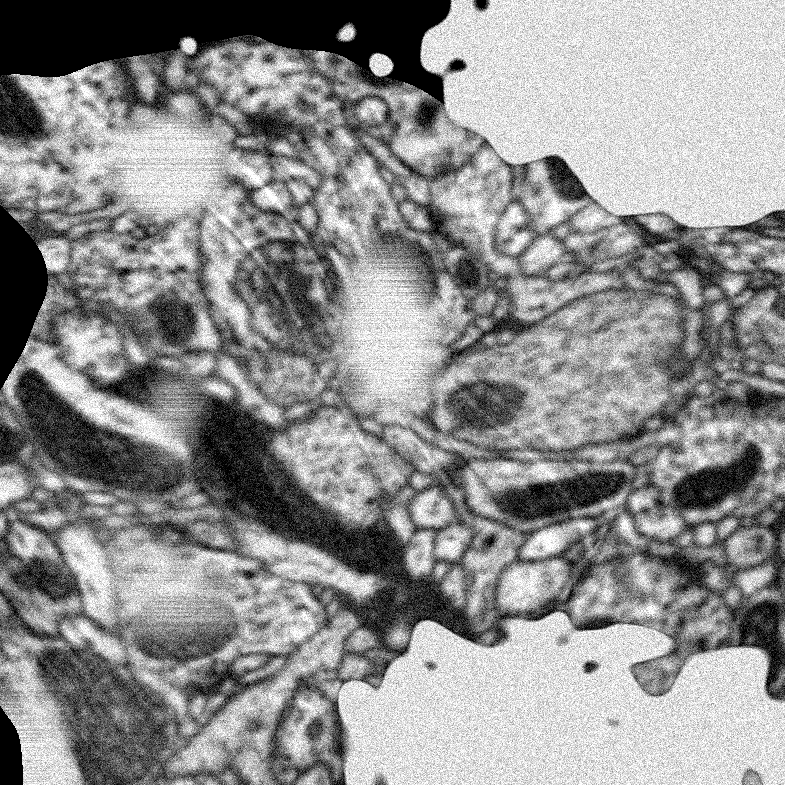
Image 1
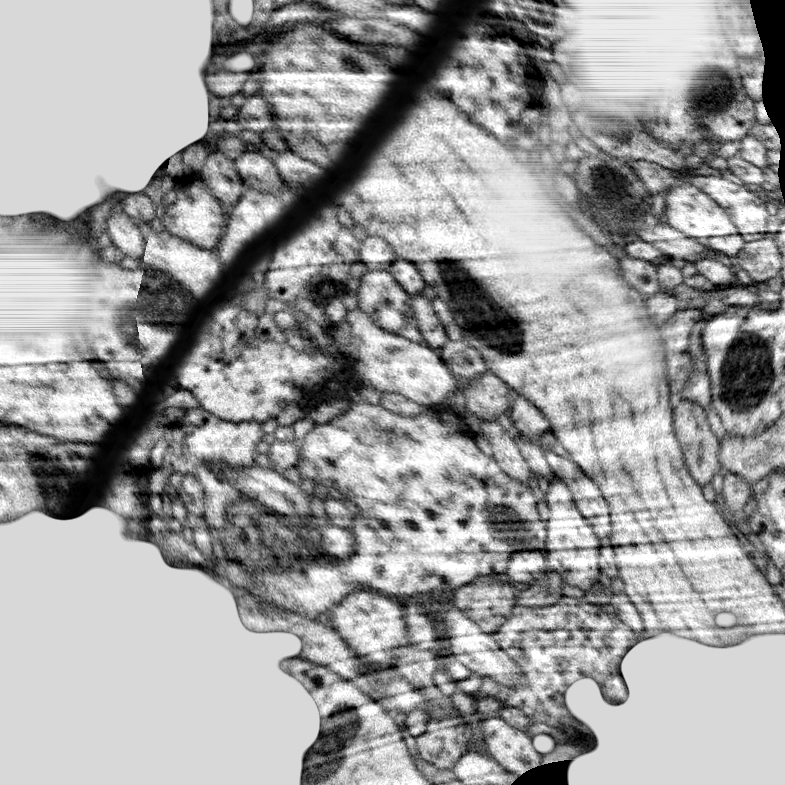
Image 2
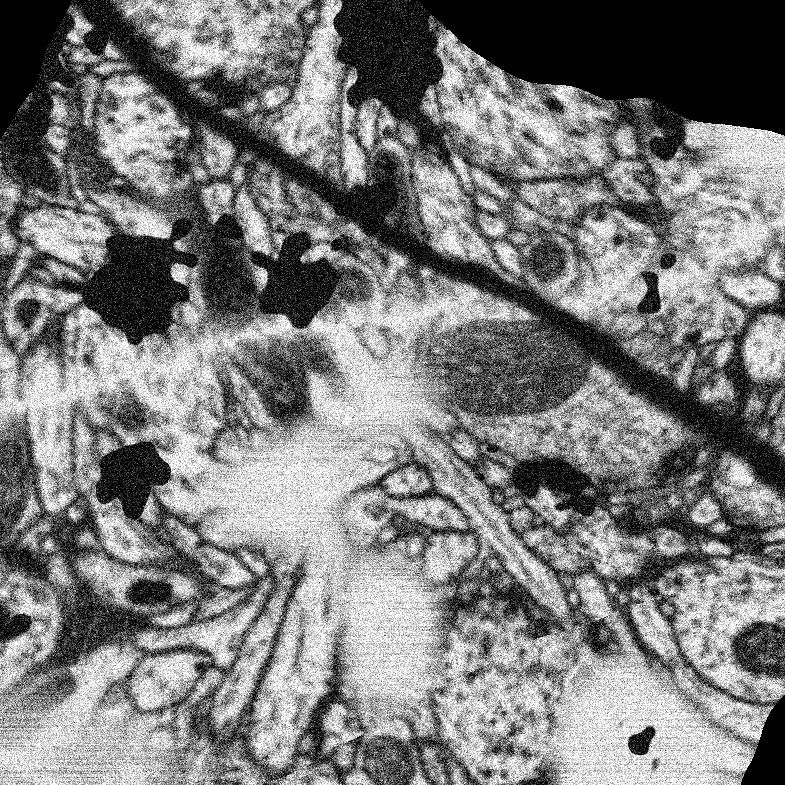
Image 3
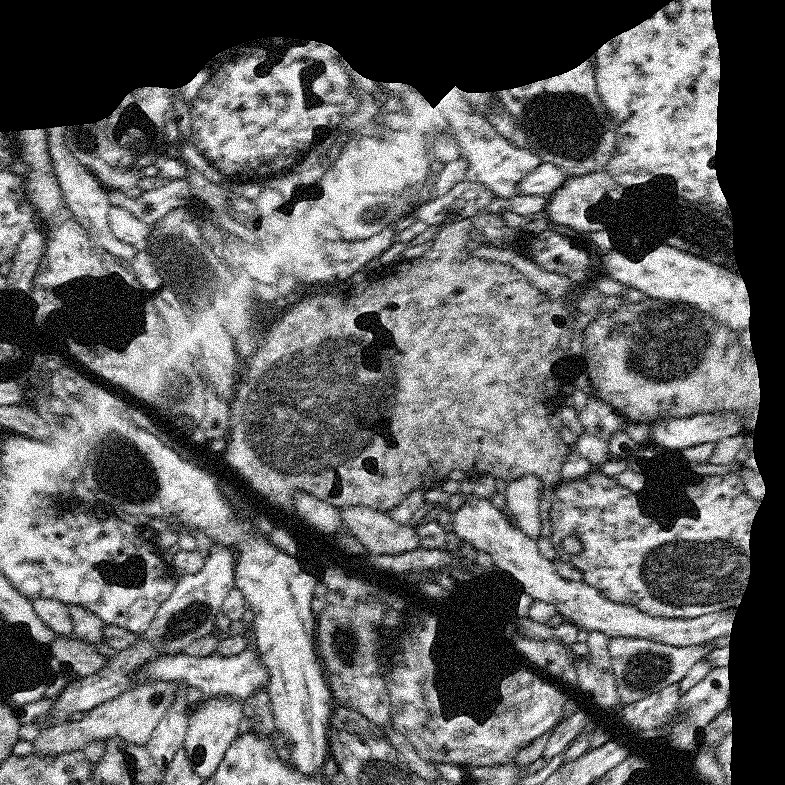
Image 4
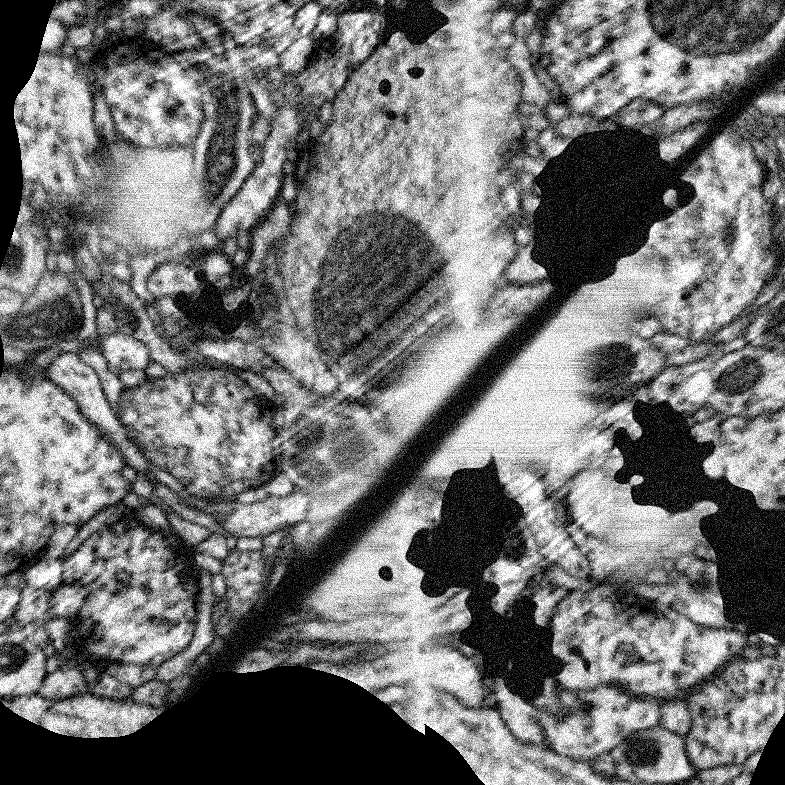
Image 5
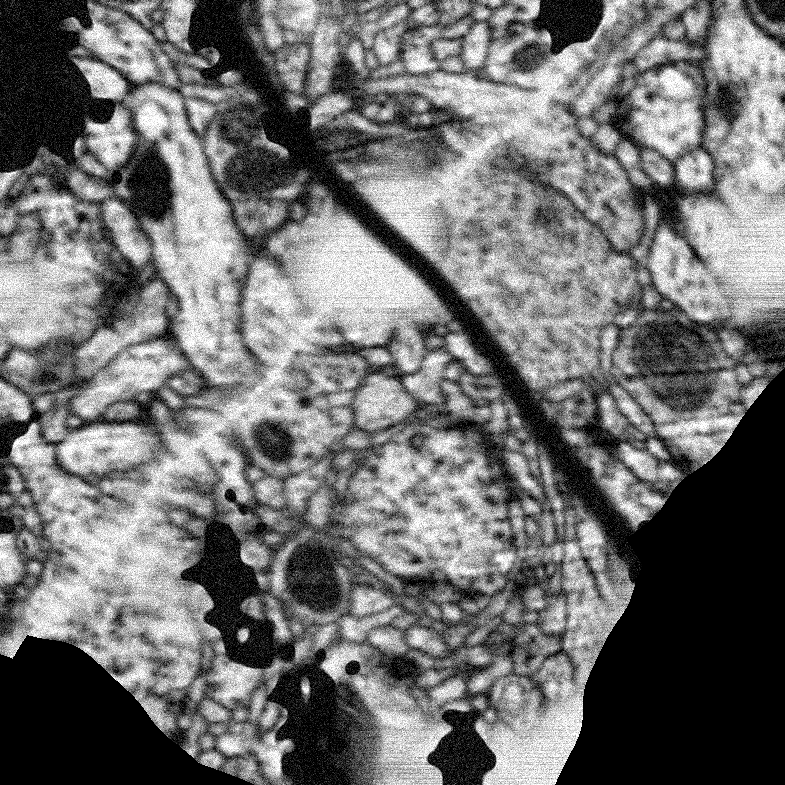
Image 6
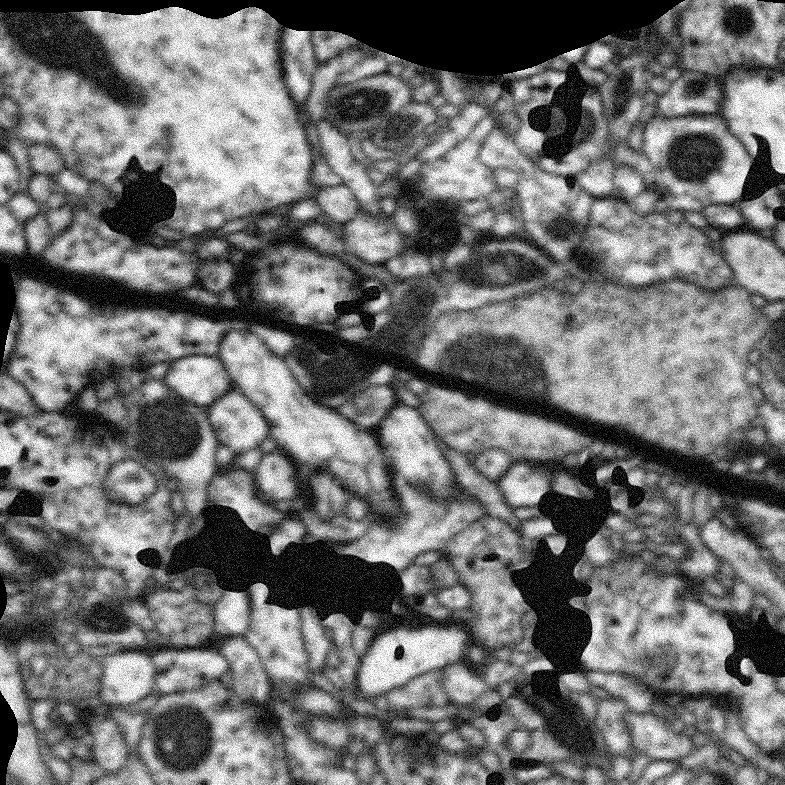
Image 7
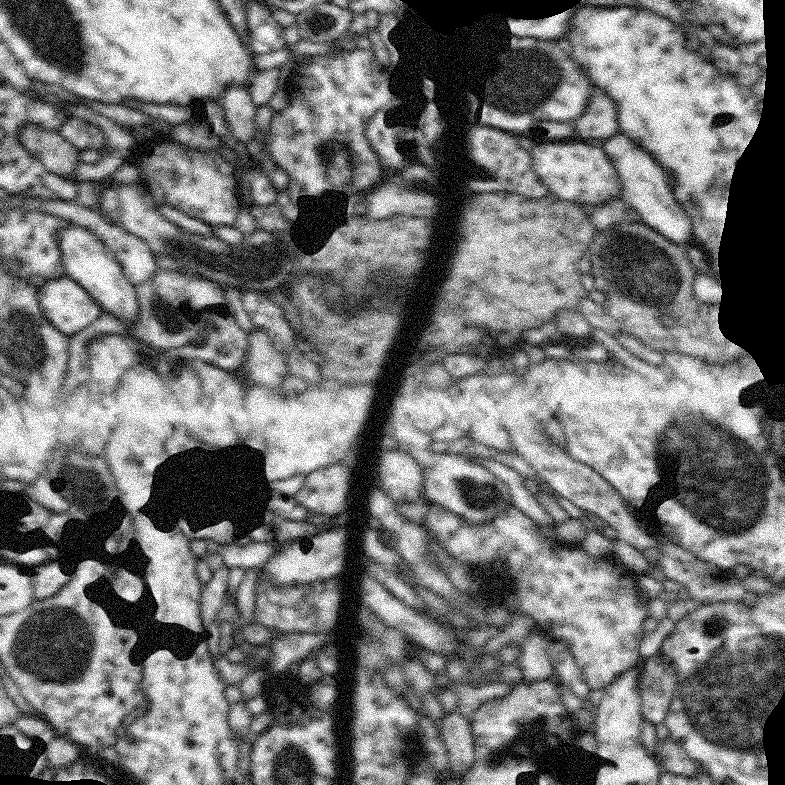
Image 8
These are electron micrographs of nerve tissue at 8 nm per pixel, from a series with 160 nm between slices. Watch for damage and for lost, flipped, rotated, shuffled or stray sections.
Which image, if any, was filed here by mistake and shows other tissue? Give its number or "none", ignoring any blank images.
2

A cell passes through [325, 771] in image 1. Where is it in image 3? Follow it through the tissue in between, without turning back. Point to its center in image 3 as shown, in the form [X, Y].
[221, 601]

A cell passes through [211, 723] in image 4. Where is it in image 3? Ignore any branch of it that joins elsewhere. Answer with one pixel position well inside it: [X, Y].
[158, 682]

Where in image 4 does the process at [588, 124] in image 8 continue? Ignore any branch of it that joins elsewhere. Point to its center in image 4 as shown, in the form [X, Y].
[545, 179]

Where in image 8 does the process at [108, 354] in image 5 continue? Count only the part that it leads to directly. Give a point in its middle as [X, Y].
[241, 113]

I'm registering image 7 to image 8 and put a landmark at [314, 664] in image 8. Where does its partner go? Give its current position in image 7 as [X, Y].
[441, 729]

